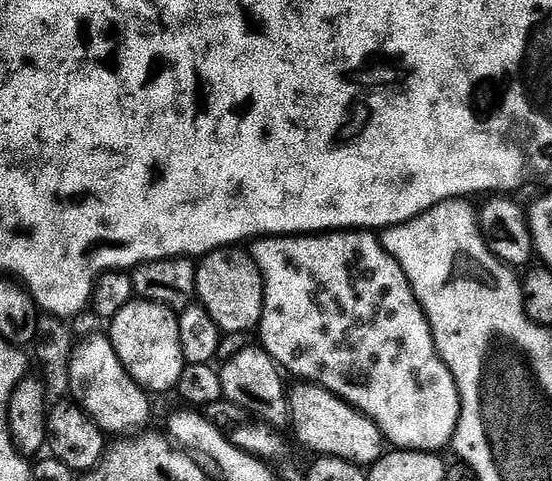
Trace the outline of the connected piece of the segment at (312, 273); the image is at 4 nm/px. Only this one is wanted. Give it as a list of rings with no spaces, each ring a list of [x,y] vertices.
[[[325,232],[323,234],[298,234],[295,236],[261,236],[251,243],[250,255],[253,261],[256,262],[258,269],[261,272],[261,276],[264,278],[264,317],[261,319],[258,325],[258,333],[260,332],[260,339],[258,339],[259,345],[267,354],[276,361],[277,366],[283,368],[289,375],[297,374],[297,379],[314,382],[318,386],[324,386],[332,394],[337,394],[340,398],[343,398],[345,402],[348,402],[355,410],[360,411],[361,414],[366,415],[370,420],[374,420],[374,424],[378,424],[378,428],[384,434],[385,443],[391,444],[393,447],[401,450],[423,450],[425,452],[440,452],[443,451],[443,446],[447,447],[452,441],[454,432],[456,431],[456,425],[460,419],[460,393],[456,387],[456,381],[454,376],[450,372],[450,368],[444,363],[439,352],[436,351],[436,345],[434,344],[434,336],[432,335],[432,329],[430,324],[426,320],[424,315],[424,309],[420,307],[420,301],[414,296],[414,292],[410,288],[410,284],[406,280],[406,272],[402,272],[399,261],[395,257],[392,258],[387,254],[385,243],[381,241],[375,233],[372,232],[340,232],[333,236],[331,233]]]

